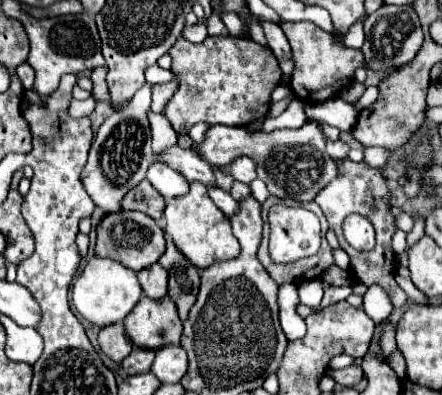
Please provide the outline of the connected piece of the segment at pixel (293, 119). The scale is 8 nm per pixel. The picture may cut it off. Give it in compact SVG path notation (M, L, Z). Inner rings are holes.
M294 97L282 115L278 115L278 117L266 117L266 121L262 125L262 131L286 129L286 127L294 129L294 127L302 127L306 121L308 121L308 117L304 113L304 103Z

